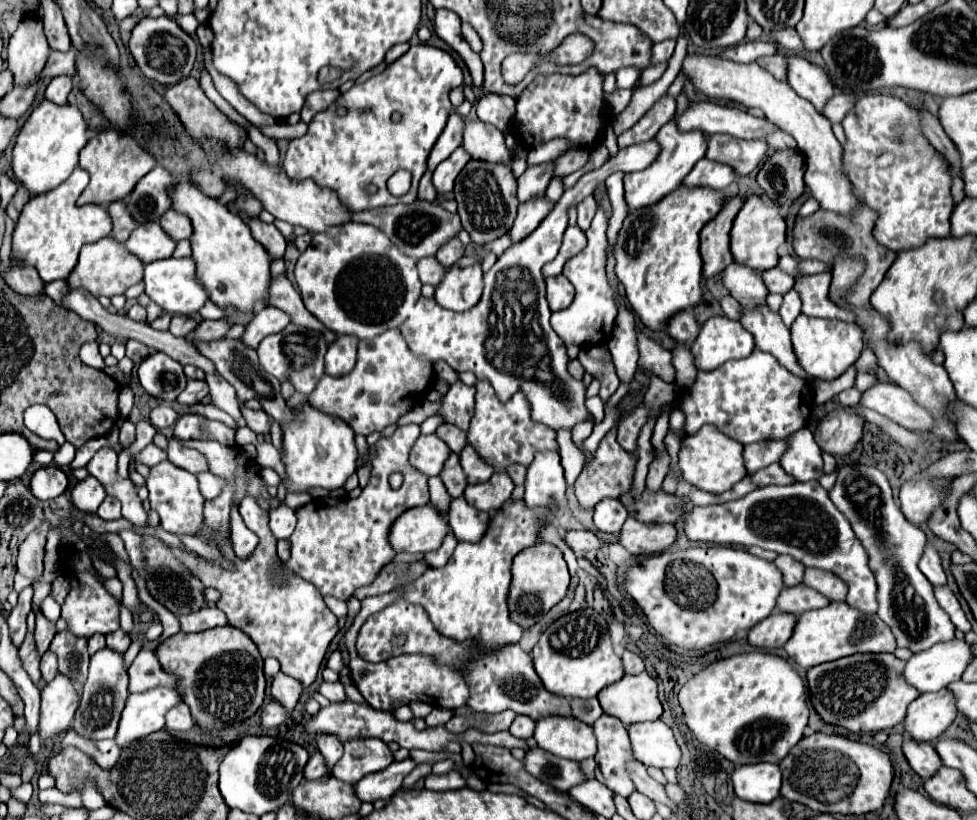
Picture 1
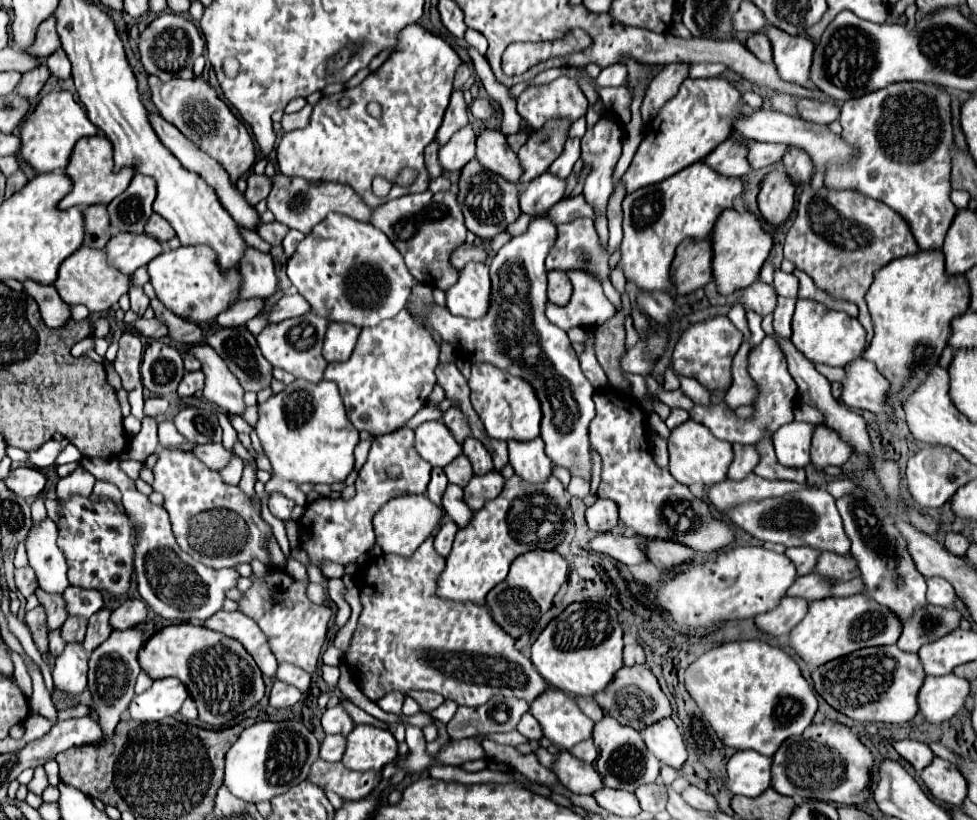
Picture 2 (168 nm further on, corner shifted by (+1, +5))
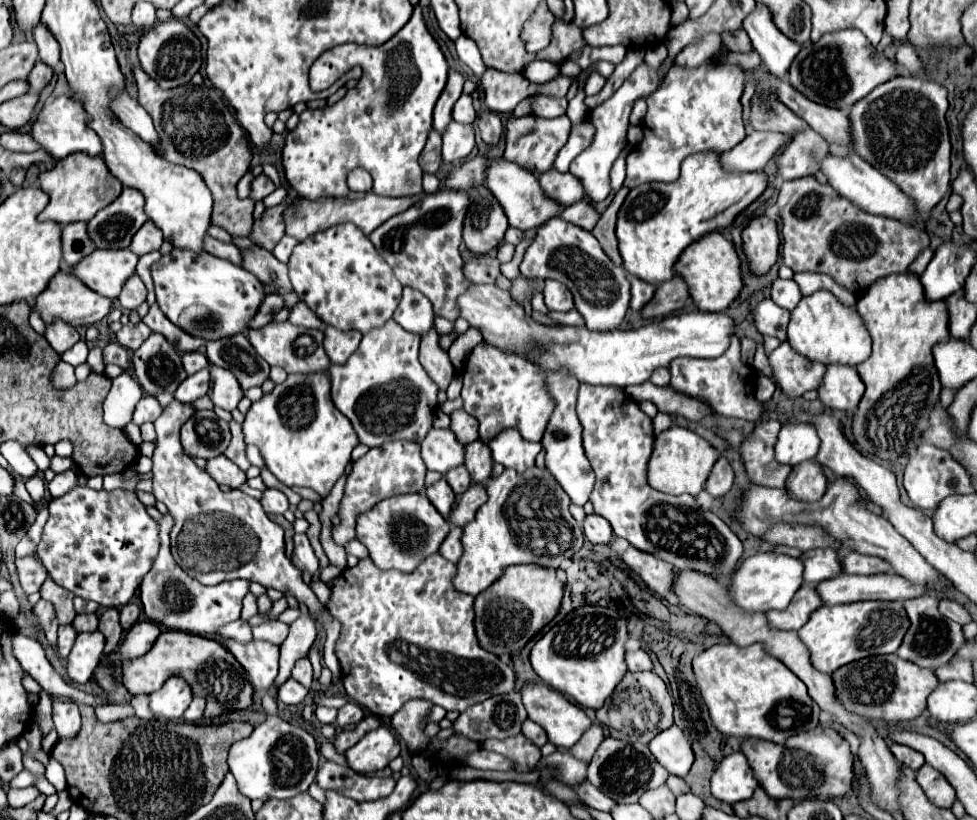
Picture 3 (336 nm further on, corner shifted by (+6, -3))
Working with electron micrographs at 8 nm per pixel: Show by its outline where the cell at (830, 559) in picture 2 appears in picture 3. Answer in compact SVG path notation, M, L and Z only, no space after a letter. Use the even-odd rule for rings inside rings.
M847 553L841 559L841 567L843 573L847 575L877 575L877 573L889 573L891 565L881 561L879 557L871 557L871 555L861 555L861 553Z

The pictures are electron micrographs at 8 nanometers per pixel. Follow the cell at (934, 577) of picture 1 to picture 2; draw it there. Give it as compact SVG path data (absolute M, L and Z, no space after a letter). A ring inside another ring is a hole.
M934 577L928 581L928 601L932 605L940 605L940 607L952 607L954 601L956 601L956 593L954 593L954 587L940 579L940 577Z

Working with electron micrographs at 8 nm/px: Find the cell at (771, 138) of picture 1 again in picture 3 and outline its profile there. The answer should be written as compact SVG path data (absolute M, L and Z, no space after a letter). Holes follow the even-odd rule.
M811 175L785 181L779 189L777 207L783 225L783 265L795 273L825 273L857 297L875 279L909 271L913 259L929 245L929 235L923 229L905 225L899 219L871 215L839 195L831 185L817 183Z

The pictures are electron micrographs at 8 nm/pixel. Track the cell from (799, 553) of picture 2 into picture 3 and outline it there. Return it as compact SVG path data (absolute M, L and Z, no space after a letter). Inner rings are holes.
M815 549L815 551L805 551L799 559L805 565L803 569L803 581L807 585L815 585L819 581L825 581L841 569L837 569L837 557L839 553L833 553L831 549Z

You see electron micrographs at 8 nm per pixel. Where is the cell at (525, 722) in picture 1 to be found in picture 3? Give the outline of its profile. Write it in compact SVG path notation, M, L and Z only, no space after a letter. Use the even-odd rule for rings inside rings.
M525 721L523 723L523 735L533 743L533 745L537 745L537 747L543 747L545 743L547 743L547 737L545 737L545 731L537 725L537 723L533 723L533 721Z

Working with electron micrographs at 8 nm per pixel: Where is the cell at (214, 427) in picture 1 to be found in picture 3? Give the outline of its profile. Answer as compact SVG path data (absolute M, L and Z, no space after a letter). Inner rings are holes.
M195 411L193 417L187 419L181 427L181 445L189 457L203 457L203 459L217 457L227 449L229 439L231 439L229 425L225 421L221 423L213 411Z

